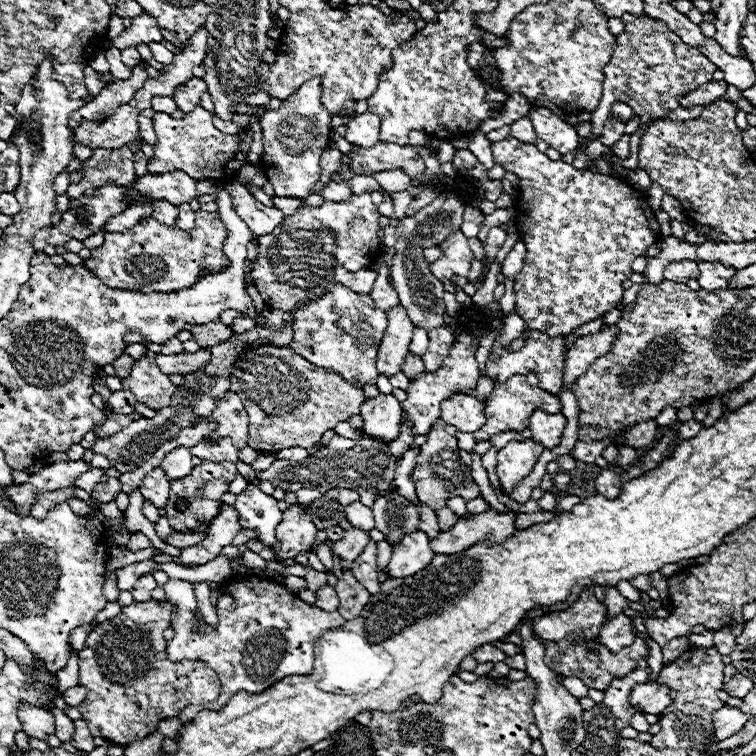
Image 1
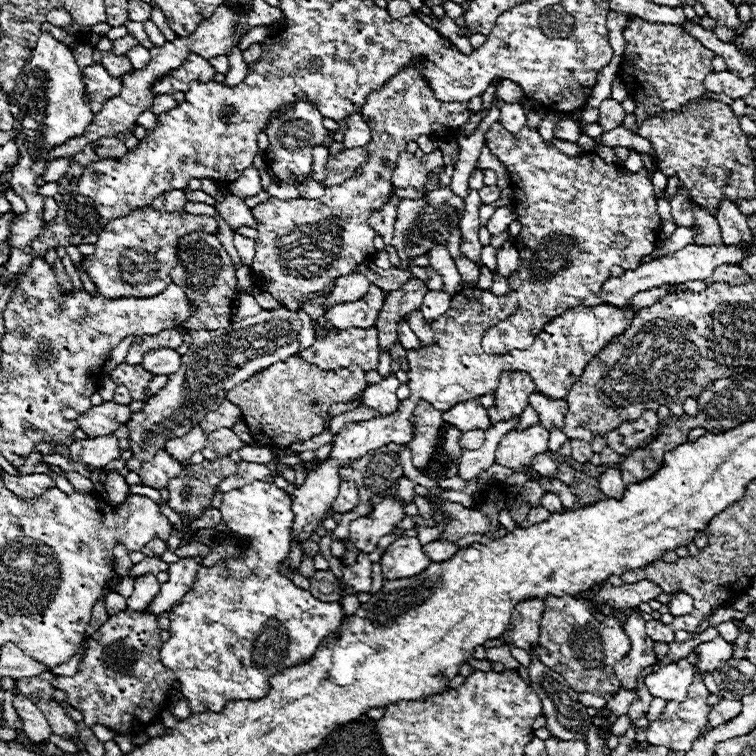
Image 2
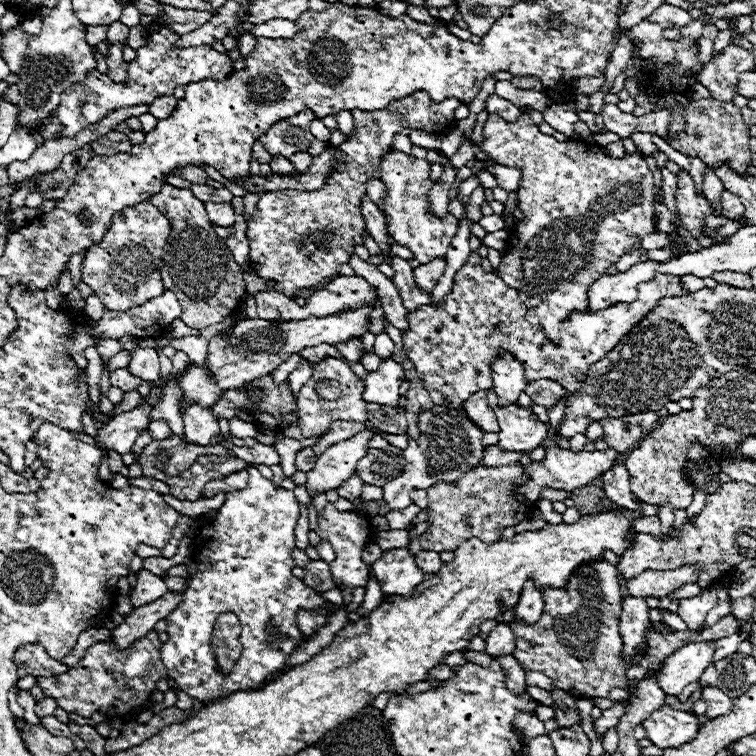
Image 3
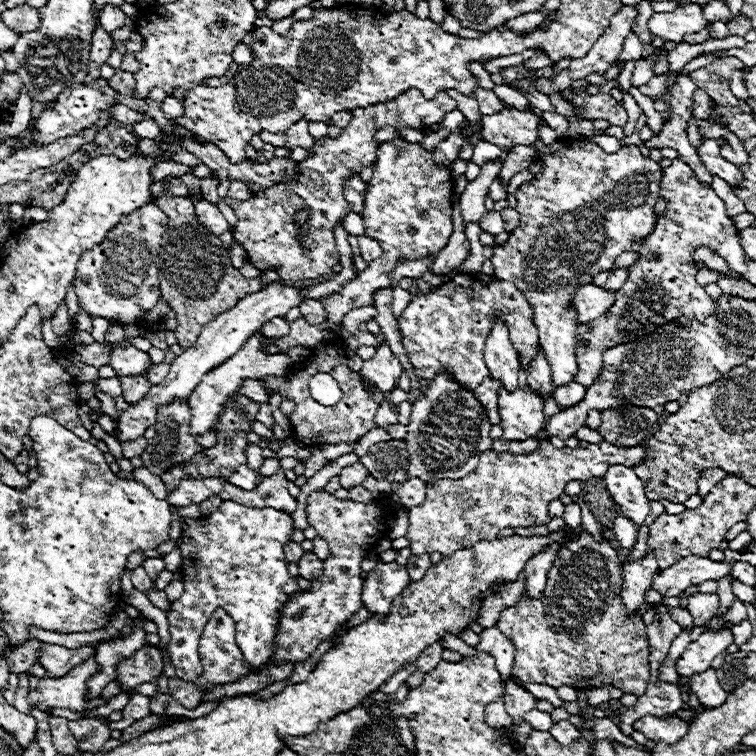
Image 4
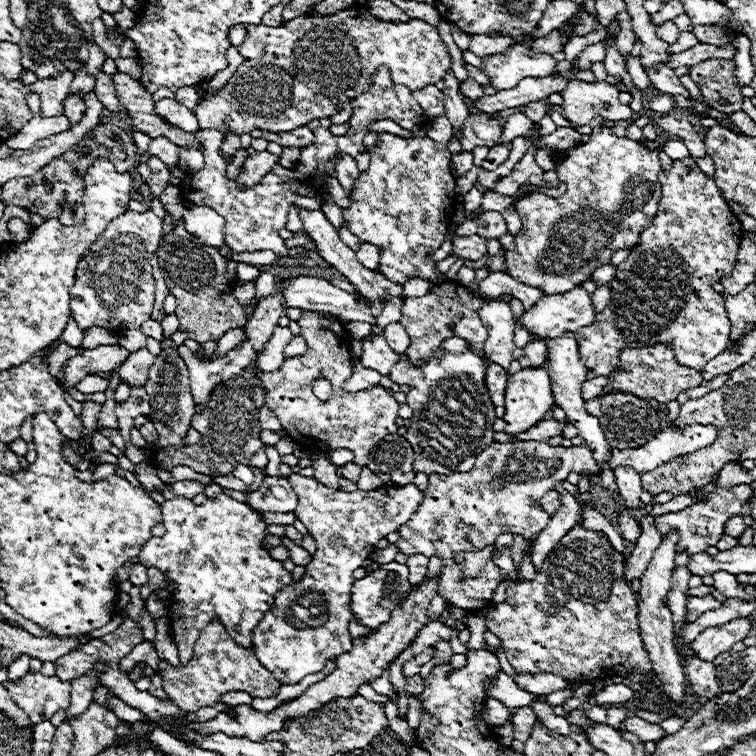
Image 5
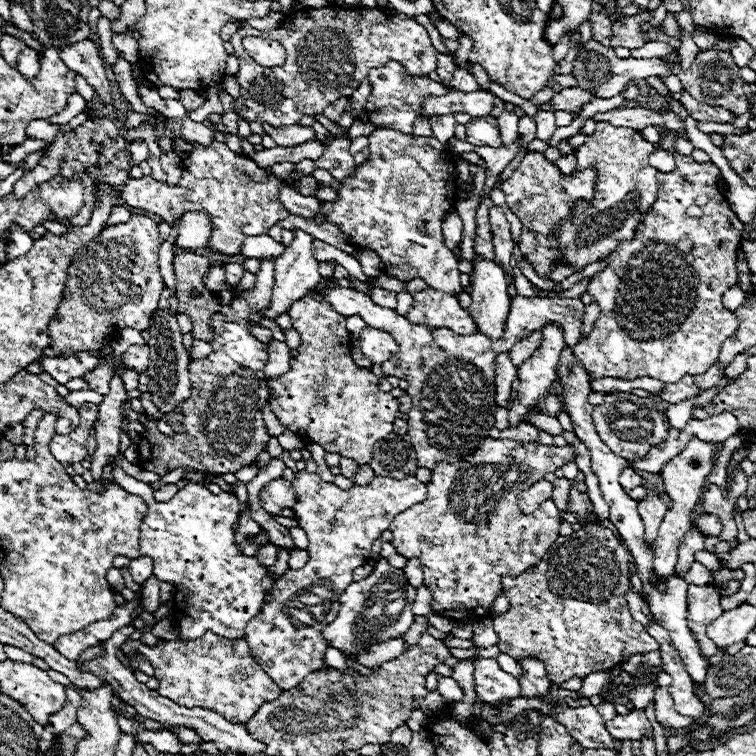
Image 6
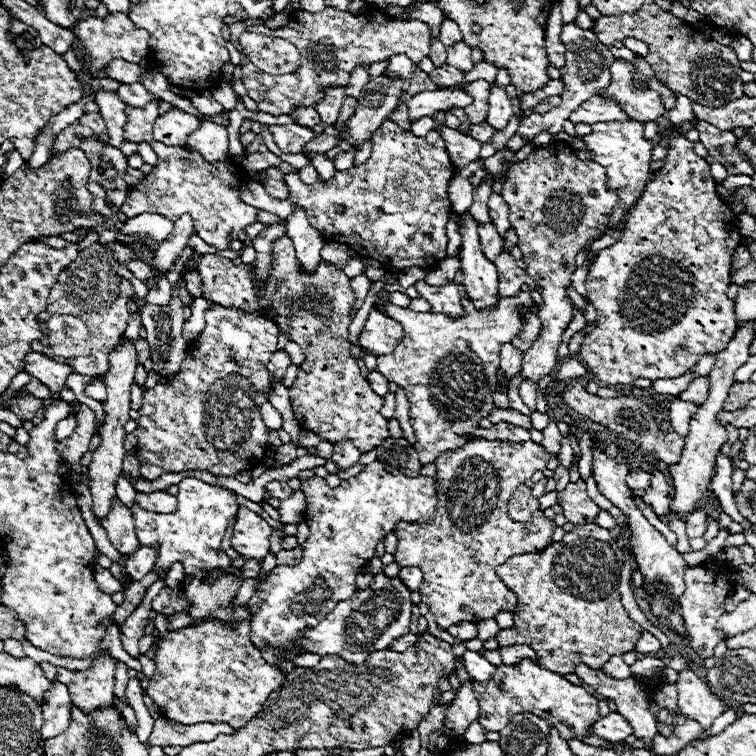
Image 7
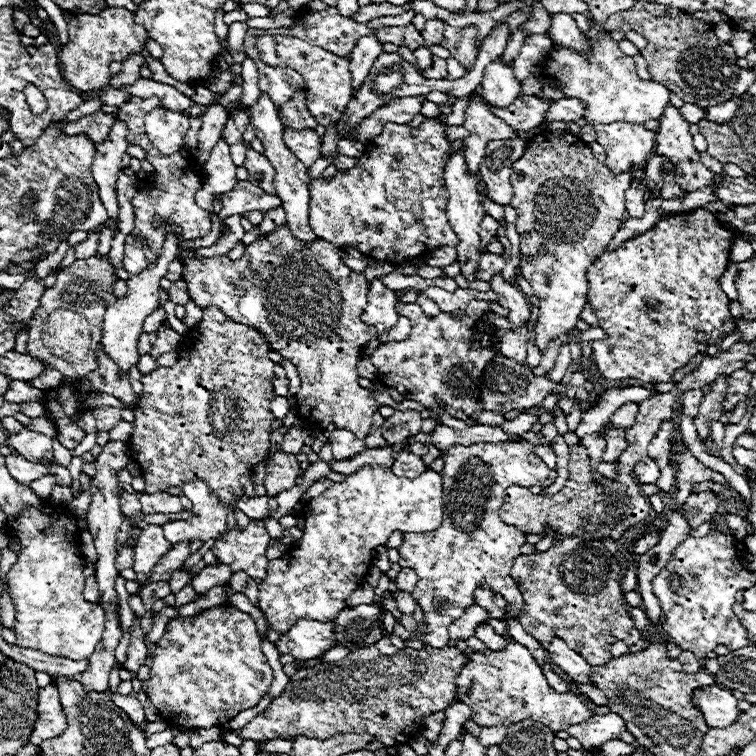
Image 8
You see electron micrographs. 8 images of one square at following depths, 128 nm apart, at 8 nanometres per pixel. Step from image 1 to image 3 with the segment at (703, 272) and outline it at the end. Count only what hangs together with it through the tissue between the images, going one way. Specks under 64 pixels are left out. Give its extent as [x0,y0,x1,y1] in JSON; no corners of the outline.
[712,272,754,288]

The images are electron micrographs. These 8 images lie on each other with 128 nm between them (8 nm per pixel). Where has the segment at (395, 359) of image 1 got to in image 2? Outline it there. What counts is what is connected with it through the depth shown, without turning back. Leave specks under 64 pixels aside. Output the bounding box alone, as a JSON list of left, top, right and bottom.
[376,278,428,350]

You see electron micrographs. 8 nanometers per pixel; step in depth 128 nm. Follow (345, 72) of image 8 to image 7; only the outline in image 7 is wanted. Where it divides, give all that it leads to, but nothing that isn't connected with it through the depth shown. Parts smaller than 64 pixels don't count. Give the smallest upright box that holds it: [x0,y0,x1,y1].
[240,32,344,126]

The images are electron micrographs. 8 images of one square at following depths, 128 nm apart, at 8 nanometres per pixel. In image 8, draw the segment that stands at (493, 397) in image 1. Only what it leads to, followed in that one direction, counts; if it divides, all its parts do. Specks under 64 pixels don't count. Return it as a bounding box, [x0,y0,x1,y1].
[444,150,484,280]

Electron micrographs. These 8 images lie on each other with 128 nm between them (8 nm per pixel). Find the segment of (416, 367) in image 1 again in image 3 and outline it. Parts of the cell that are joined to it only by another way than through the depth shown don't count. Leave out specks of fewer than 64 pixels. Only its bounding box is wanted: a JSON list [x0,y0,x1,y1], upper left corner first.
[348,256,408,330]

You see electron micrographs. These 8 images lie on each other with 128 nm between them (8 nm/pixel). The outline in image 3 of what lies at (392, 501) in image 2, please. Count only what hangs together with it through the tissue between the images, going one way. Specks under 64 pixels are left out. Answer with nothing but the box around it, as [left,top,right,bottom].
[384,406,484,510]

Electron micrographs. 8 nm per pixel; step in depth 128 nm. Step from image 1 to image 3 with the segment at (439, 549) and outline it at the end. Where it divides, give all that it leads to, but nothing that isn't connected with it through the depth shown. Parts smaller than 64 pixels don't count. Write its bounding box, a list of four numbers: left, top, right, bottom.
[416,550,442,574]

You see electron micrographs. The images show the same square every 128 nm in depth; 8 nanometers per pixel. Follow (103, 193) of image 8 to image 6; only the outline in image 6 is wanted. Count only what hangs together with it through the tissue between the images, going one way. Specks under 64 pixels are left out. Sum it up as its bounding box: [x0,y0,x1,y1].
[58,40,112,104]

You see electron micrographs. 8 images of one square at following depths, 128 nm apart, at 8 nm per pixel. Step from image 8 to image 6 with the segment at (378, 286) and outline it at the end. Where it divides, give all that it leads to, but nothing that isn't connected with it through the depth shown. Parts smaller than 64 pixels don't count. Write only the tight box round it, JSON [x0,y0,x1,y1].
[360,328,398,364]

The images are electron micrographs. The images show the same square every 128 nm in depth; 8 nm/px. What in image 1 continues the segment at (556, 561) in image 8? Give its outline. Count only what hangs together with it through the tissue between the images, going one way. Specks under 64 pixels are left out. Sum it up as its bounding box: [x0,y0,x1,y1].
[544,636,648,690]

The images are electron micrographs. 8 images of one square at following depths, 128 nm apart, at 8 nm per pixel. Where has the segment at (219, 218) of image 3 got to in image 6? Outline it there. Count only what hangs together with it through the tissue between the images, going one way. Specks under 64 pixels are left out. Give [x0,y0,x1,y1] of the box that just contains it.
[176,212,212,250]

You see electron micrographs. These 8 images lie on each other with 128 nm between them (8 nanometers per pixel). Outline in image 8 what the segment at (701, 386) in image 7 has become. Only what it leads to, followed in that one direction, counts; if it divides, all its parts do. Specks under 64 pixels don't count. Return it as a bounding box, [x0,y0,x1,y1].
[682,390,704,420]

